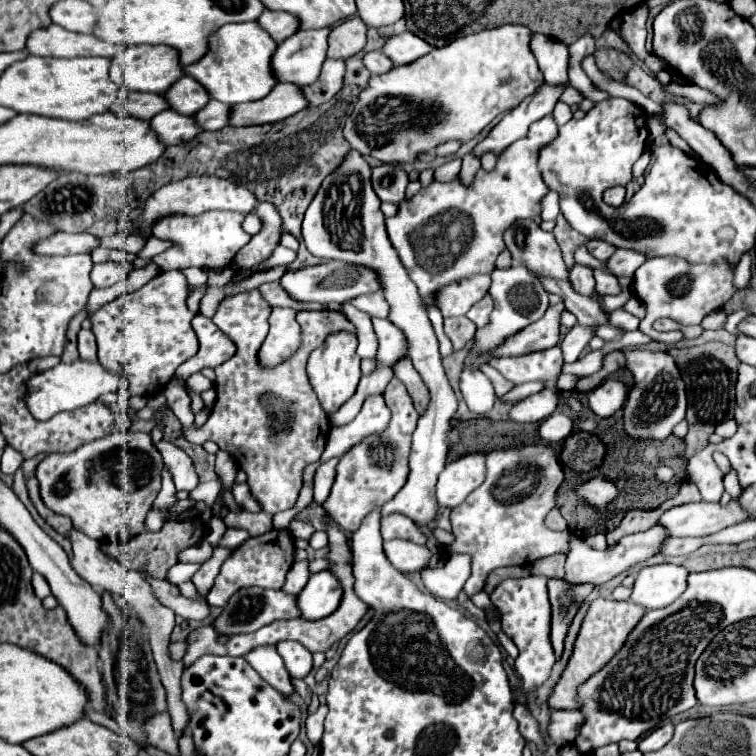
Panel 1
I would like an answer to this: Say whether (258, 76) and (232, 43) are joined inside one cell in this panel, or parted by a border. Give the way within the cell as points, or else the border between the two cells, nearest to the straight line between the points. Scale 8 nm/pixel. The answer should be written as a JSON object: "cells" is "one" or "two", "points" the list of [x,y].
{"cells":"one","points":[[241,61]]}

